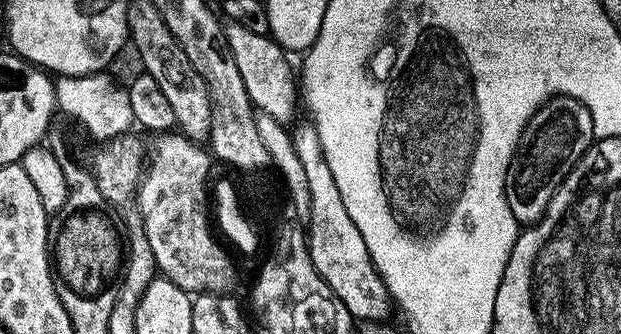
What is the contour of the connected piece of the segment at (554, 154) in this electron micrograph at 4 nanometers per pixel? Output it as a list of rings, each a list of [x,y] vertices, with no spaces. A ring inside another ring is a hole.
[[[552,96],[534,111],[532,118],[526,123],[520,134],[506,175],[508,206],[512,206],[512,214],[518,220],[519,225],[532,226],[537,223],[543,213],[546,212],[546,207],[554,191],[562,185],[563,178],[570,173],[570,169],[588,151],[595,139],[592,130],[592,114],[576,98]]]

